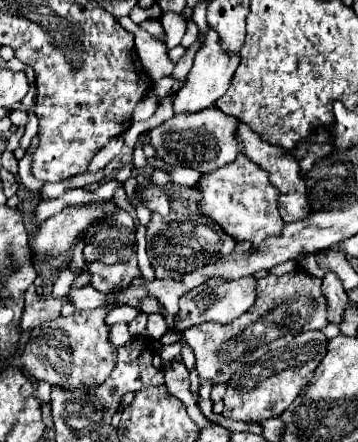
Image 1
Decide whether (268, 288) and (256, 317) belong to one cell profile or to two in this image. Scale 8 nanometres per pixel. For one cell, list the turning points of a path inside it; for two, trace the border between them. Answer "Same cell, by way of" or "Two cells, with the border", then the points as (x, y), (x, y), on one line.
Same cell, by way of (261, 303)

